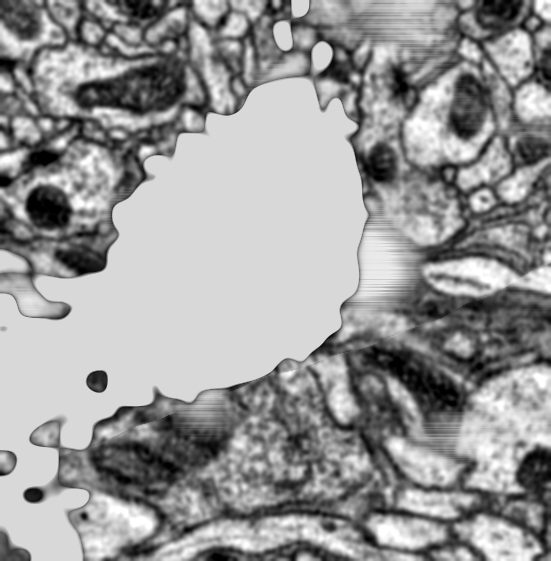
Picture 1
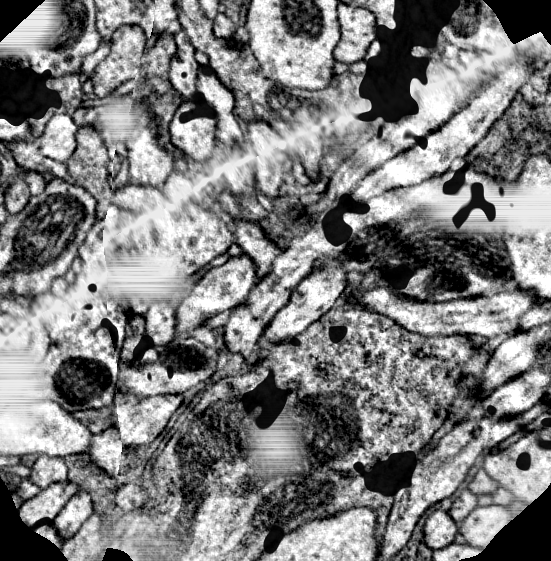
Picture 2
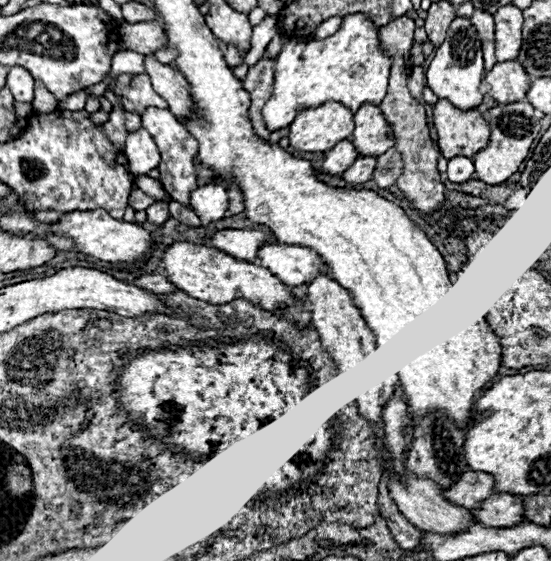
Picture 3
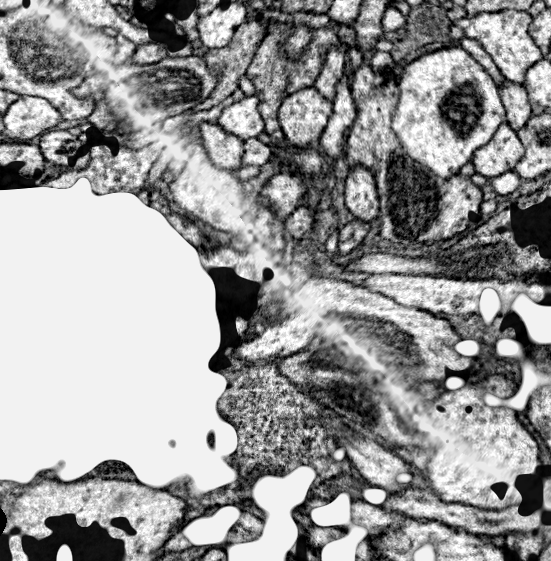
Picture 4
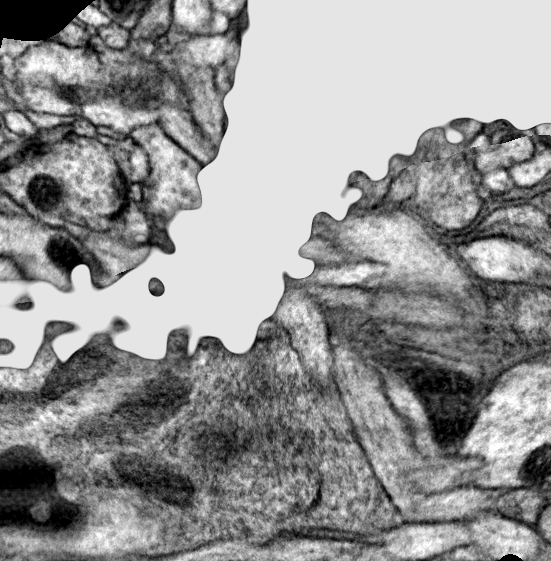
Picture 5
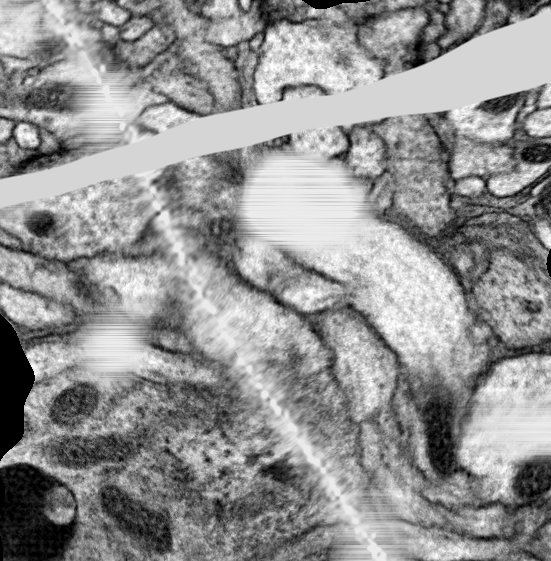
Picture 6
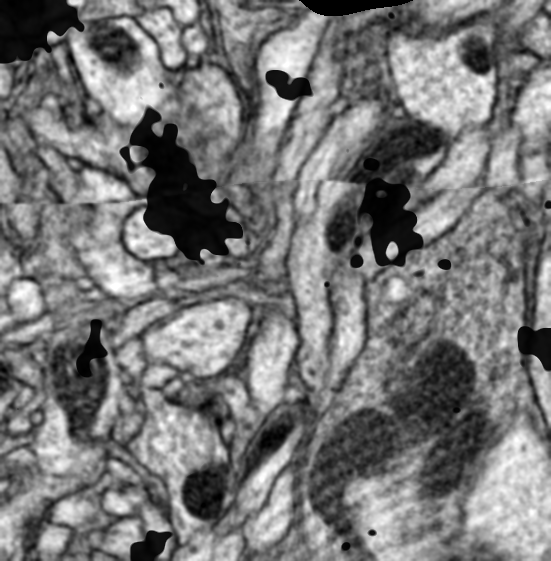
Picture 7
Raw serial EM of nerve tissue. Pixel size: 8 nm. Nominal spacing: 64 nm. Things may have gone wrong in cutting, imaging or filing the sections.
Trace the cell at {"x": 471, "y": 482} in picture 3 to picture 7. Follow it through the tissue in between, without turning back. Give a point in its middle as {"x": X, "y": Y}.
{"x": 467, "y": 155}

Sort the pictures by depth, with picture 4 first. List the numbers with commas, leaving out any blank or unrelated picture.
4, 2, 7, 1, 5, 6, 3

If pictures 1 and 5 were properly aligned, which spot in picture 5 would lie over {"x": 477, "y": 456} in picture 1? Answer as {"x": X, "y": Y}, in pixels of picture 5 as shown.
{"x": 480, "y": 454}

